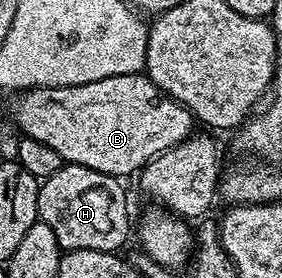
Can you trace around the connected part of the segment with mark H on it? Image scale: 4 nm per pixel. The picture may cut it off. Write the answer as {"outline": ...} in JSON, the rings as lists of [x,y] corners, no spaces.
{"outline":[[[64,163],[57,173],[39,184],[37,209],[38,222],[53,229],[60,248],[64,252],[93,249],[94,251],[120,250],[119,246],[133,231],[133,215],[127,212],[127,191],[113,175],[97,173],[85,165]]]}

